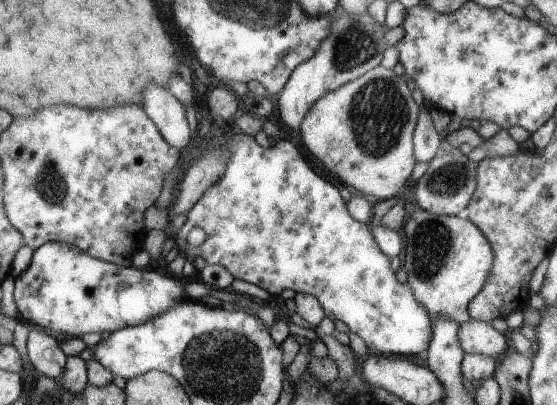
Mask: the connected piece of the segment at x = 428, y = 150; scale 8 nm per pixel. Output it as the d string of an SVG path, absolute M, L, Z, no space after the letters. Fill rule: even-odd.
M425 105L419 108L418 124L415 127L415 156L419 162L430 162L437 154L442 135L433 125L430 110Z

